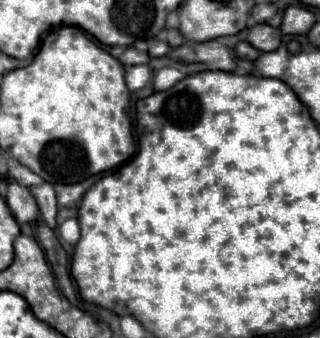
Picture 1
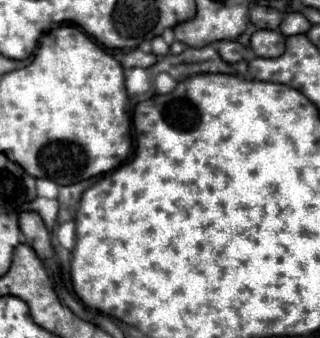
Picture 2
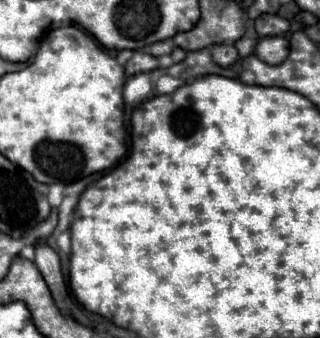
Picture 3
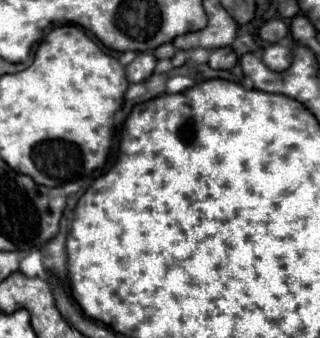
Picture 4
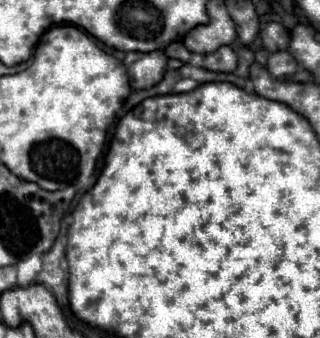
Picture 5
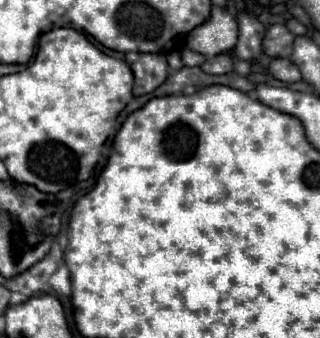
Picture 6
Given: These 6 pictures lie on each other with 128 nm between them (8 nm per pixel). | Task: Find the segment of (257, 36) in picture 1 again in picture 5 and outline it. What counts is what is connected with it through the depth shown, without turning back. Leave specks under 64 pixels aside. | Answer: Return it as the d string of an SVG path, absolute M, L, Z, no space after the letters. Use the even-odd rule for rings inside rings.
M274 52L268 56L268 64L266 64L268 72L274 78L282 78L282 76L290 76L298 70L296 60L290 56L290 52Z

